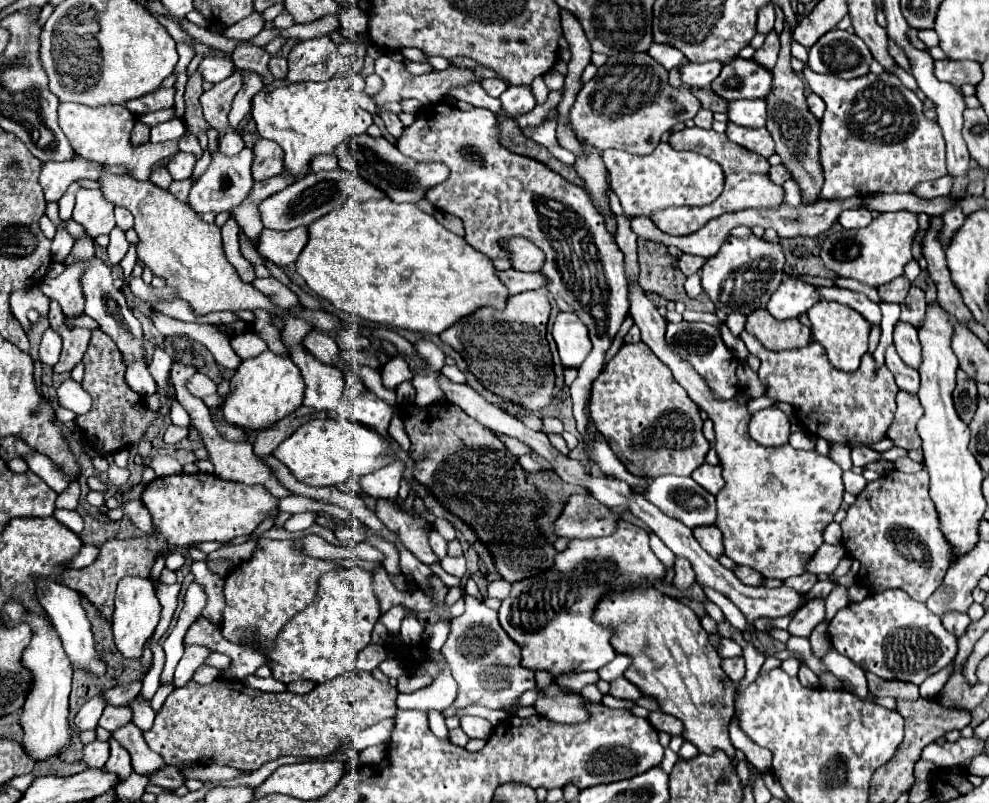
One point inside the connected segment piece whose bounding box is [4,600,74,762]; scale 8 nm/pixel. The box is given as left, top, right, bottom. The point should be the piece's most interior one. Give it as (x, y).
(44, 720)

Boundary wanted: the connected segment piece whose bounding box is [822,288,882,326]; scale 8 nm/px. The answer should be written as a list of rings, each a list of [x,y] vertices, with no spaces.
[[[824,288],[822,290],[822,300],[834,300],[834,302],[842,302],[850,308],[854,308],[856,312],[860,312],[872,326],[878,326],[882,320],[882,312],[878,308],[878,304],[874,304],[868,296],[860,294],[860,292],[852,292],[846,288]]]

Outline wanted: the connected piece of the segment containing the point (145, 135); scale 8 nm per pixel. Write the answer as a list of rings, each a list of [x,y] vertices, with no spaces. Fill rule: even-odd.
[[[136,122],[130,138],[132,138],[132,146],[146,144],[146,142],[150,142],[150,128],[146,124],[142,124],[142,122]]]

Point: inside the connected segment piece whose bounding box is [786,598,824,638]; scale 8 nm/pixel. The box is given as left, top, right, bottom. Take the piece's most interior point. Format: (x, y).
(804, 620)

